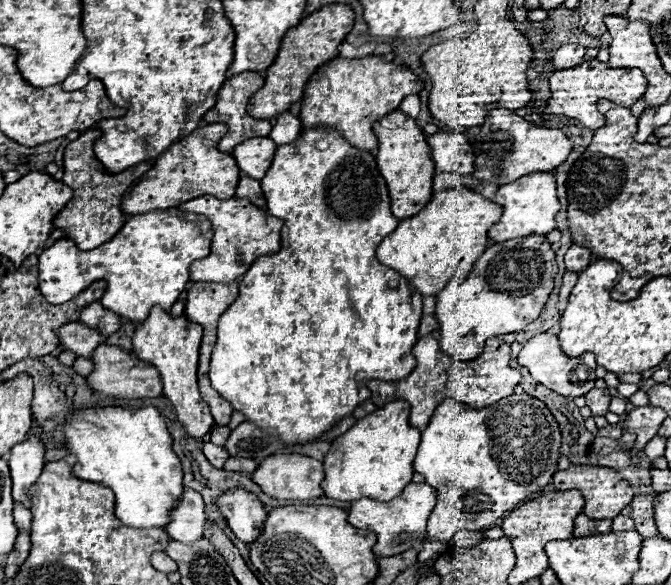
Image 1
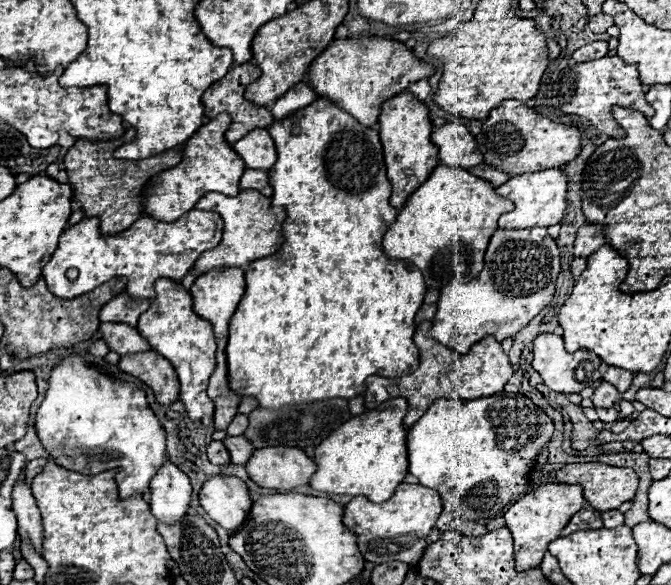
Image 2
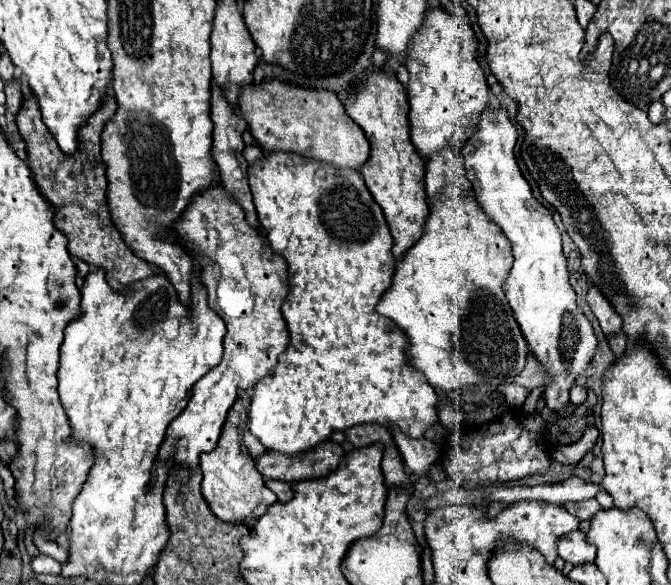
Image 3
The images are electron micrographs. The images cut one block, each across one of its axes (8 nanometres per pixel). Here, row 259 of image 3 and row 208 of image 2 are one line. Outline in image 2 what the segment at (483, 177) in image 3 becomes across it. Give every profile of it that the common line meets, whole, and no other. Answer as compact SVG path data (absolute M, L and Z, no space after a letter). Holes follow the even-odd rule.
M558 168L512 176L506 184L496 188L496 192L500 196L514 202L514 210L508 214L502 214L502 218L498 222L500 228L524 230L524 228L536 228L536 226L548 228L548 226L560 224L564 210L566 210L566 188L568 188L568 178Z

